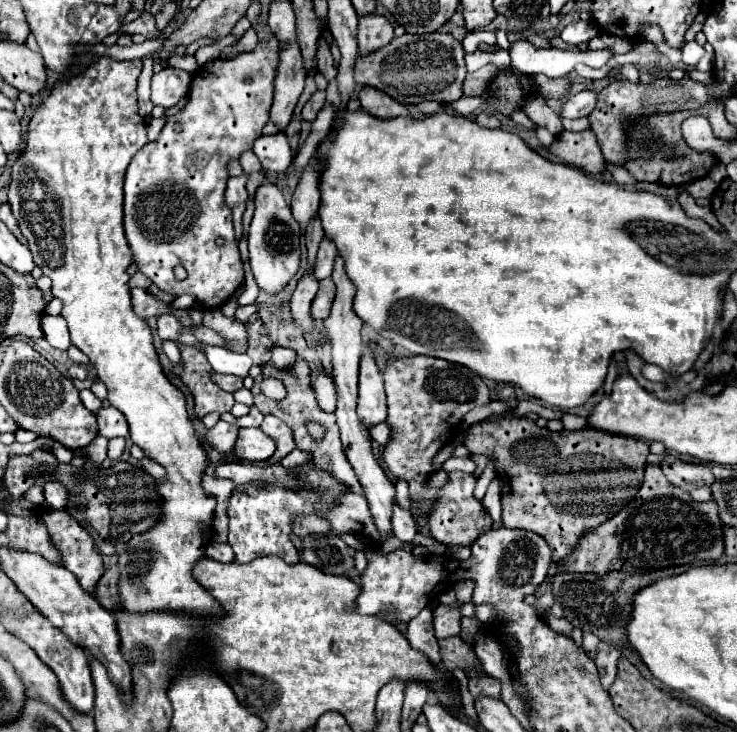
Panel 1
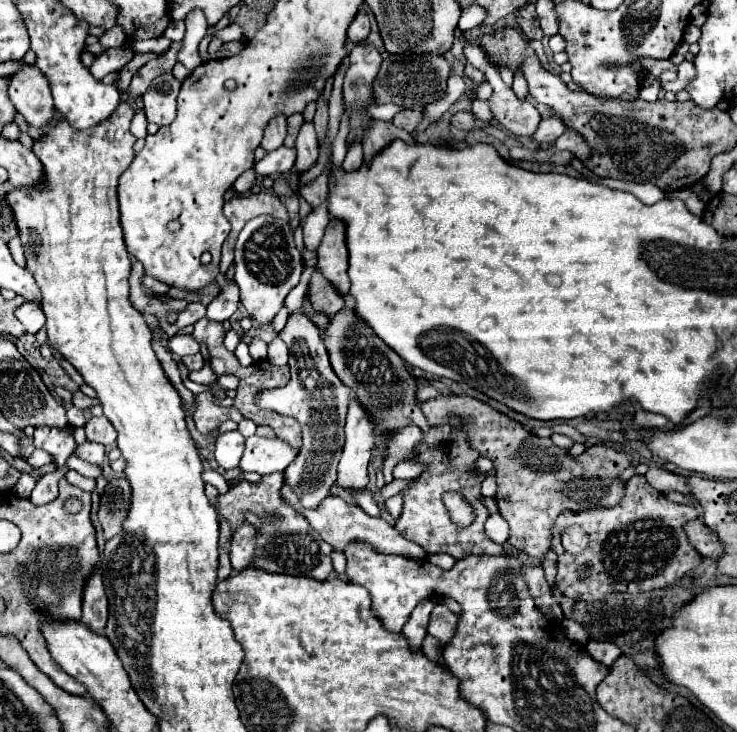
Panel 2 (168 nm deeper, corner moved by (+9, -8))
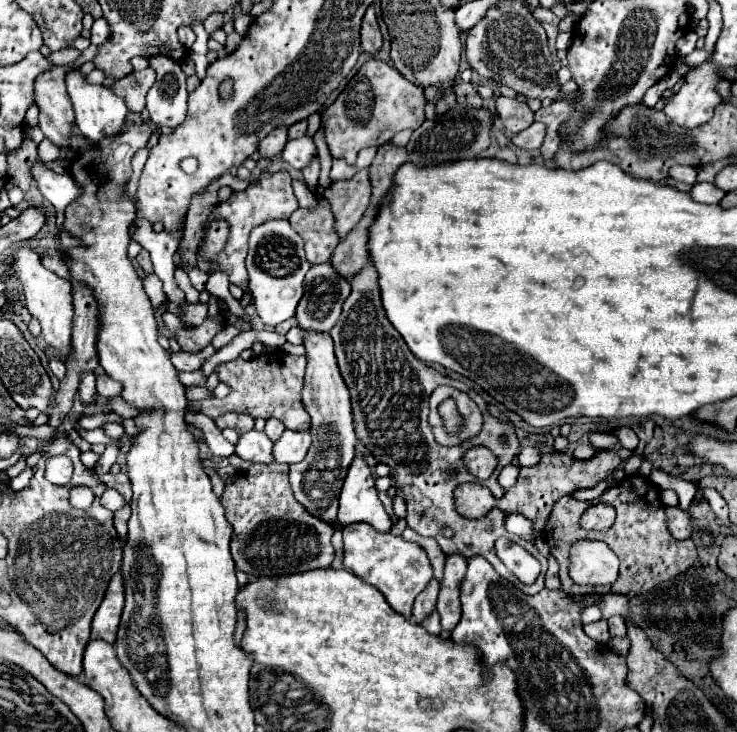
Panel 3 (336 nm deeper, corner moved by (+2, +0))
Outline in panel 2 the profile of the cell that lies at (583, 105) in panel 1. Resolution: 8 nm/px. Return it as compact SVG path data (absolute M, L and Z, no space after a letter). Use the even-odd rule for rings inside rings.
M553 115L553 117L541 121L541 125L537 127L533 137L539 143L547 143L547 141L555 141L559 135L563 135L563 131L565 131L565 121L561 121L557 115Z

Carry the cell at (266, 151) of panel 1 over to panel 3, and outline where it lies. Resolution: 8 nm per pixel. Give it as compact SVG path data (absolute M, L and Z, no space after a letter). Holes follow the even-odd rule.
M308 135L288 141L282 151L282 159L298 171L302 171L308 165L308 161L312 161L312 157L316 157L316 145Z

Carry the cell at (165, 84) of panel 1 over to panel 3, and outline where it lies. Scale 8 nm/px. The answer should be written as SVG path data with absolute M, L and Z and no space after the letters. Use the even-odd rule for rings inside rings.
M152 57L152 69L156 71L156 83L146 95L146 109L150 113L150 123L156 127L172 127L184 123L186 119L186 75L178 61L170 57Z

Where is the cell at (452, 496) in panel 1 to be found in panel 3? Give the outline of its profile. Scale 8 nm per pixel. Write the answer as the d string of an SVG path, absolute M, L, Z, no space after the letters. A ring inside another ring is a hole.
M368 263L364 269L360 269L350 279L352 293L344 301L340 321L332 327L330 337L334 341L334 353L338 359L338 367L342 373L342 379L350 391L352 397L352 415L354 415L354 429L362 445L372 453L376 463L384 463L390 467L390 477L394 479L396 495L400 495L406 501L408 507L408 527L412 527L422 537L432 537L438 541L444 555L464 555L466 559L474 555L482 555L492 563L496 573L516 585L526 595L536 595L544 589L544 573L548 569L548 559L530 543L526 541L528 553L532 553L542 563L542 575L536 579L534 585L522 585L508 569L506 565L496 557L494 541L498 537L510 537L510 533L504 529L506 513L502 509L492 509L488 515L480 519L466 519L456 511L454 505L454 489L462 483L482 483L486 485L496 497L502 497L506 491L498 485L498 473L502 467L510 465L512 459L520 451L520 443L516 437L516 429L510 423L504 423L488 413L486 401L472 391L462 381L454 381L450 377L440 375L436 369L422 363L404 343L400 333L392 327L392 323L386 319L384 307L380 303L380 287L378 287L378 273L372 263ZM438 385L452 385L468 393L476 405L480 407L484 415L484 429L478 437L464 441L458 447L442 447L434 441L432 429L428 425L428 397ZM500 435L506 435L506 443L500 441ZM472 447L488 447L498 457L498 467L492 473L490 479L478 481L474 475L468 473L468 469L462 463L462 457ZM446 467L456 467L458 475L454 479L448 479L444 475ZM450 527L454 531L452 539L446 539L442 535L442 529Z

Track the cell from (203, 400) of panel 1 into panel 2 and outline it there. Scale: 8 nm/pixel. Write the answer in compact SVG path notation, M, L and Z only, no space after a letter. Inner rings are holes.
M199 393L193 403L193 421L197 431L209 433L213 427L219 427L223 421L231 419L227 407L217 405L217 399L211 393Z

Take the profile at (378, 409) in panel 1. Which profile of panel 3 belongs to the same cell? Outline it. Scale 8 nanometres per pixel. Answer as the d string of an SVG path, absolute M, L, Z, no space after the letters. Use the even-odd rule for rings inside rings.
M362 457L354 459L340 493L338 519L332 537L332 545L336 549L342 549L342 529L358 521L371 524L380 533L388 533L392 527L392 521L378 499L374 475Z

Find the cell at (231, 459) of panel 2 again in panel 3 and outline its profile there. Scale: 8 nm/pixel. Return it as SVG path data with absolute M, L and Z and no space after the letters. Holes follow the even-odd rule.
M248 431L244 435L240 435L238 443L236 443L236 455L250 461L250 463L274 463L272 457L272 441L266 437L266 433L262 431Z

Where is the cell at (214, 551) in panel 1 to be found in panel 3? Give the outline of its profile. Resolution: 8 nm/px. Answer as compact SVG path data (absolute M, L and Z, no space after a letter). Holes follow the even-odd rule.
M280 463L252 465L250 469L238 471L234 481L226 483L226 489L220 501L226 509L228 523L232 523L234 527L230 549L232 549L236 569L248 573L252 579L294 575L294 573L302 573L310 569L330 567L330 563L334 561L334 547L330 543L334 527L312 517L310 513L306 513L302 505L298 505L298 501L294 499L292 487L288 483L288 465L280 465Z

